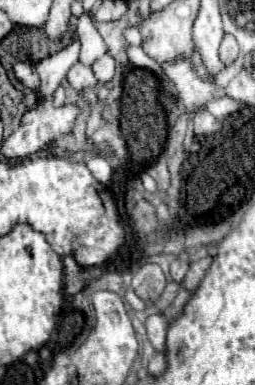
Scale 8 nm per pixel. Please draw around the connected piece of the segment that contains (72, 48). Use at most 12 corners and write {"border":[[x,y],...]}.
{"border":[[73,39],[57,55],[37,63],[39,97],[55,93],[79,61],[81,43]]}

